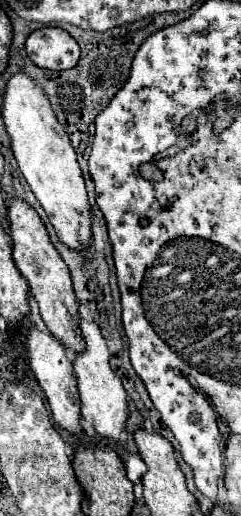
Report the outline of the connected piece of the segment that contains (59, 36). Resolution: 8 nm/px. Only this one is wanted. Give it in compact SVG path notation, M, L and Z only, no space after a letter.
M42 27L26 39L30 61L42 69L72 69L80 59L80 47L74 37L60 27Z

